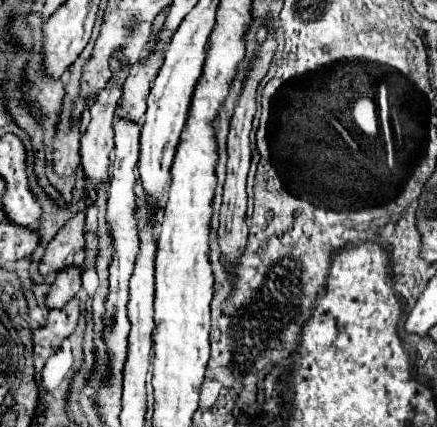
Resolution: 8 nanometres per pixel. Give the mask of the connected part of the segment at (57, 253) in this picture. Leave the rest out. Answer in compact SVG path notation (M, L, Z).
M81 210L73 218L69 218L57 232L57 236L49 242L39 270L43 274L63 270L73 264L75 254L81 252L83 248L85 248L85 212Z

